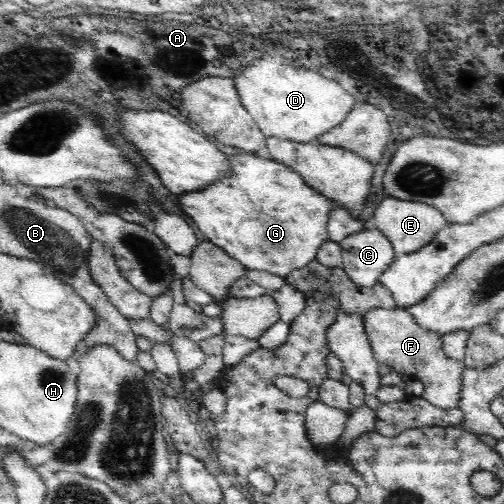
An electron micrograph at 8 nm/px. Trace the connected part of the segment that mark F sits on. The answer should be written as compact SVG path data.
M378 307L369 310L364 317L366 334L372 345L376 360L382 364L391 367L391 370L400 376L407 375L419 380L423 384L423 394L421 397L428 400L432 405L442 409L452 409L460 407L463 387L463 370L466 368L462 360L450 358L443 349L441 335L434 330L428 330L420 326L409 309L400 307L387 309Z

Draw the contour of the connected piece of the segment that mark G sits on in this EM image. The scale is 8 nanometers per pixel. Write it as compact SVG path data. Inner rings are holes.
M238 153L230 155L232 176L201 191L179 195L184 214L192 218L208 242L224 249L239 260L247 270L260 270L287 277L292 271L304 268L317 257L320 247L328 240L328 212L338 208L336 202L311 189L302 177L288 166L262 158L258 154Z

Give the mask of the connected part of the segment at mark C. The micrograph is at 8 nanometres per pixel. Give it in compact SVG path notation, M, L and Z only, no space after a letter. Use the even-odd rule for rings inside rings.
M370 225L339 243L343 252L341 266L356 284L364 287L378 284L380 275L396 256L390 239Z

